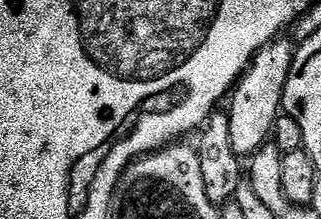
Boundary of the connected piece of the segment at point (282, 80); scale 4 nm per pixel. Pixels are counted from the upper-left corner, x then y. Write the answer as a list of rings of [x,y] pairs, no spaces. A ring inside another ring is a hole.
[[[279,37],[264,45],[264,49],[254,54],[250,66],[229,96],[228,126],[232,137],[232,149],[236,149],[238,156],[253,157],[257,151],[271,142],[278,116],[283,114],[282,94],[288,81],[295,50],[295,44],[289,38],[286,40],[286,37]]]

